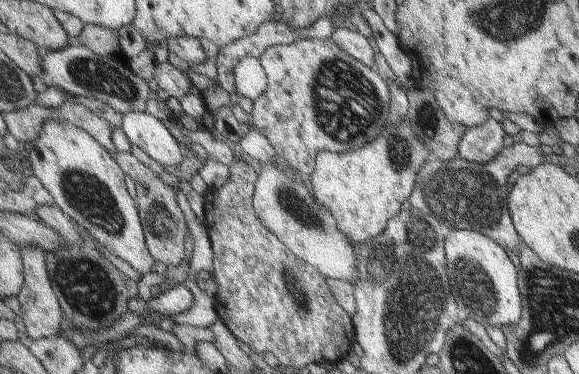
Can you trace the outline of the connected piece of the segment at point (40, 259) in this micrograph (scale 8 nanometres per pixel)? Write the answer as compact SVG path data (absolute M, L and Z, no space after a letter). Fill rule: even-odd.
M34 246L31 248L21 248L24 259L25 283L21 293L17 296L21 305L21 317L26 327L26 335L34 340L42 340L51 336L61 335L67 321L62 305L53 289L46 253L42 249Z

